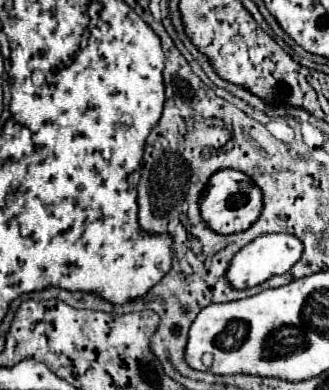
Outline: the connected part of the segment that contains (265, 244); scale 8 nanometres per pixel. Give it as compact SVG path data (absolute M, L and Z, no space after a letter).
M287 233L259 235L257 239L253 239L233 255L233 261L229 261L229 269L225 271L225 279L233 289L255 287L275 275L287 273L299 261L301 253L303 253L303 243L295 235L287 235Z

